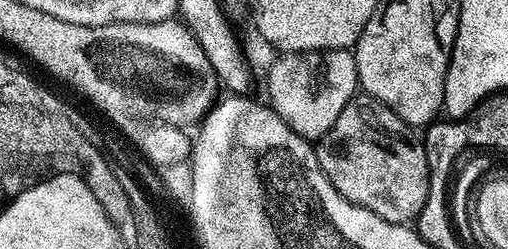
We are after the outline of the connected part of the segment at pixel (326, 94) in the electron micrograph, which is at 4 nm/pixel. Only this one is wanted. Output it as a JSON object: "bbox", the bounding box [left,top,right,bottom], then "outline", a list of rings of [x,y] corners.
{"bbox":[268,51,358,140],"outline":[[[352,51],[320,54],[281,54],[269,68],[268,103],[303,139],[321,140],[343,114],[347,102],[358,95],[357,67]]]}

